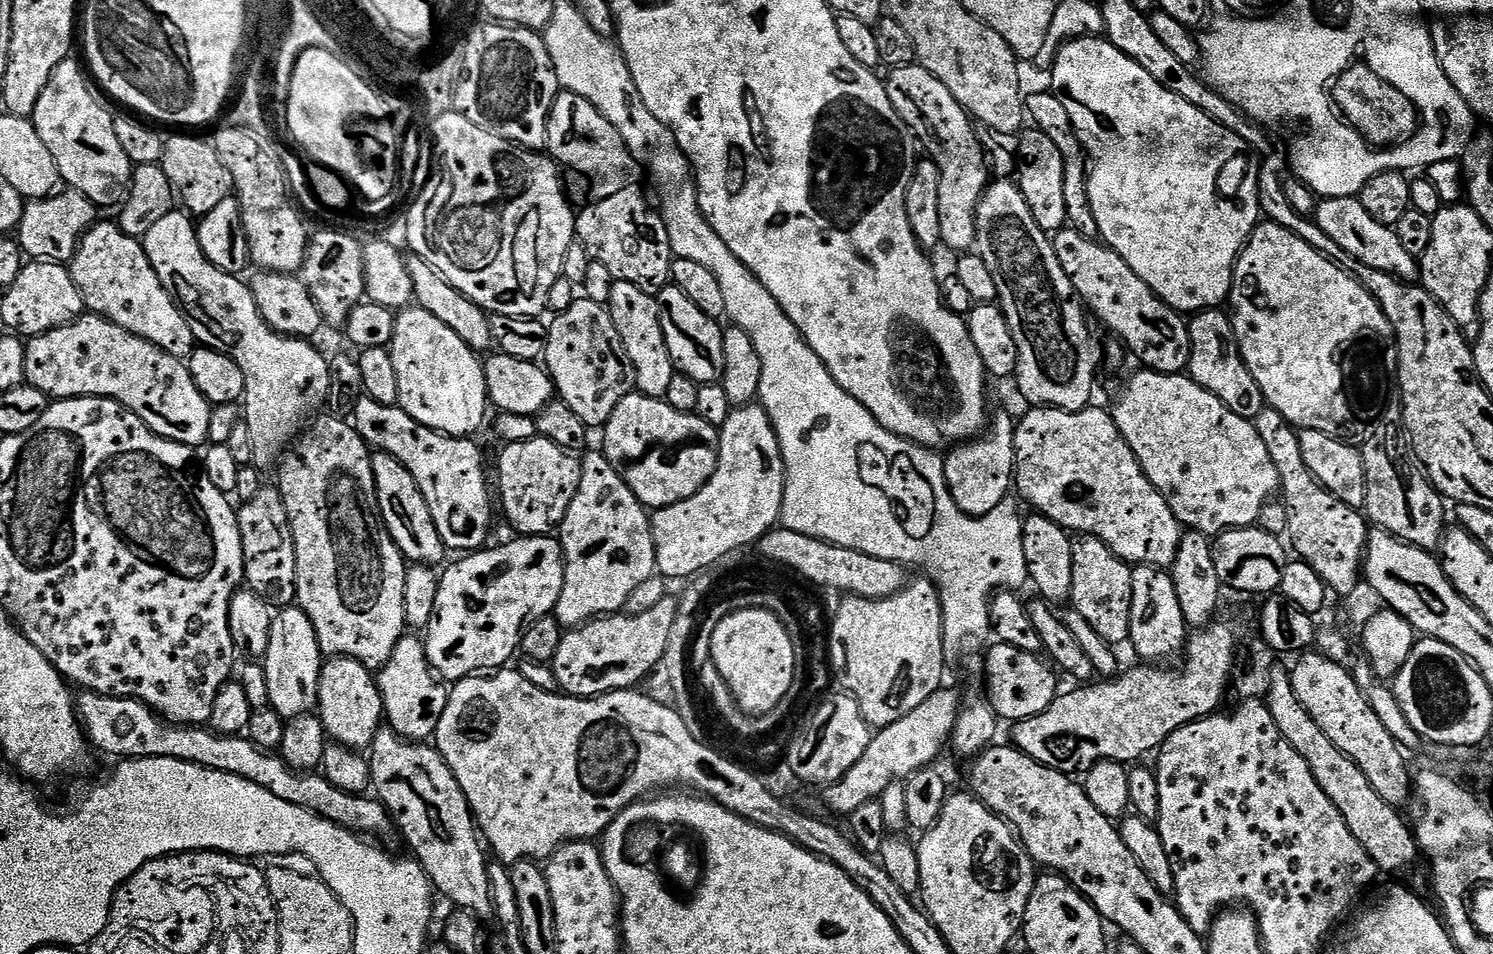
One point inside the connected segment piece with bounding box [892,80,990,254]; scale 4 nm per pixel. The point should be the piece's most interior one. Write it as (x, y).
(934, 116)

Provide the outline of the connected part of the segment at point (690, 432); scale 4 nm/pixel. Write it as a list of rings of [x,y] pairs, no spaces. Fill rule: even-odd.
[[[635,390],[618,402],[614,414],[603,425],[604,457],[611,462],[614,470],[630,486],[630,490],[644,505],[645,509],[655,510],[682,502],[693,496],[710,479],[716,469],[720,453],[720,433],[710,422],[706,422],[695,412],[679,412],[667,400],[655,396],[643,396]]]

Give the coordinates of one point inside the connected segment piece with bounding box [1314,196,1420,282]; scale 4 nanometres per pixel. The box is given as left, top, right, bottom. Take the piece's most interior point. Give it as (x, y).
(1344, 220)

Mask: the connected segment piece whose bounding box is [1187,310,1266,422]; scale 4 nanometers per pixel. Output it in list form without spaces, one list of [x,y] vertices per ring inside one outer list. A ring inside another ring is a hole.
[[[1224,310],[1197,312],[1188,320],[1188,333],[1192,361],[1188,364],[1187,371],[1192,380],[1214,394],[1214,398],[1218,398],[1230,411],[1238,414],[1238,418],[1254,422],[1258,414],[1262,414],[1266,401],[1254,374],[1250,374],[1242,358],[1229,313]]]

